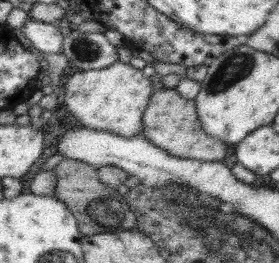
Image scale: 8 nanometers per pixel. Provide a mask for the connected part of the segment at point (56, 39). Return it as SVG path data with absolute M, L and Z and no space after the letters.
M28 18L21 27L21 33L39 51L43 53L60 53L66 31L53 24L34 21Z

